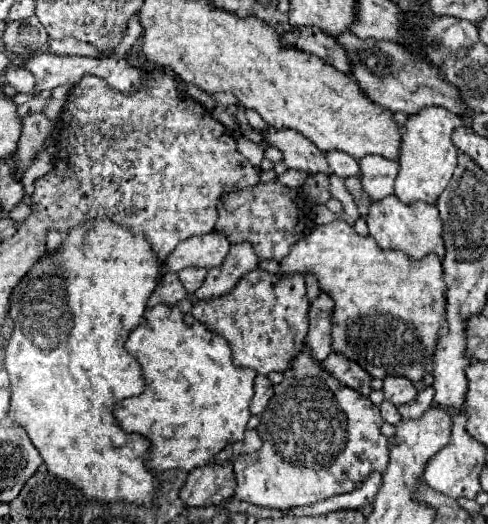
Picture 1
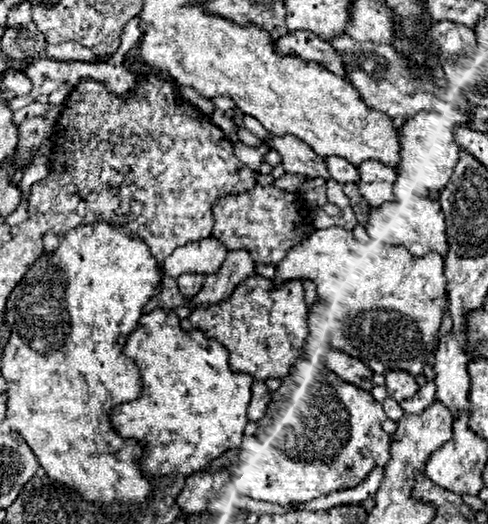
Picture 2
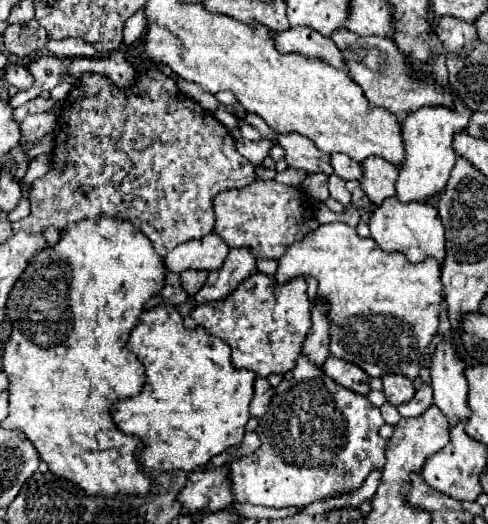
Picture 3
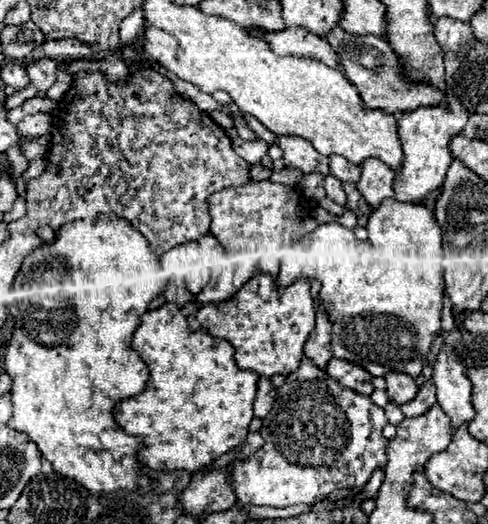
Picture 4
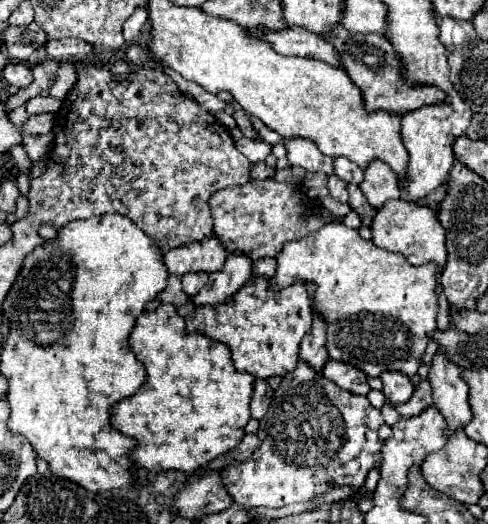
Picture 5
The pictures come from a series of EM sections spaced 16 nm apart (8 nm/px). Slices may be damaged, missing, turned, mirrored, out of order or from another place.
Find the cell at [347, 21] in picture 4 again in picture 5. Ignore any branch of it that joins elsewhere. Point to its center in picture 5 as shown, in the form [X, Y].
[362, 13]

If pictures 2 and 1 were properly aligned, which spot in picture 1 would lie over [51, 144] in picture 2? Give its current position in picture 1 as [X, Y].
[53, 139]

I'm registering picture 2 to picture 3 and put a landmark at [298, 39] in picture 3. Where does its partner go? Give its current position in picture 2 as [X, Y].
[296, 44]

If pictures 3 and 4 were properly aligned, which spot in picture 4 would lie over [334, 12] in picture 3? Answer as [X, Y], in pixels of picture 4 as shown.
[331, 12]

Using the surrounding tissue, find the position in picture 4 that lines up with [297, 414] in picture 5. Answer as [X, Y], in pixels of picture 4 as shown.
[300, 414]

